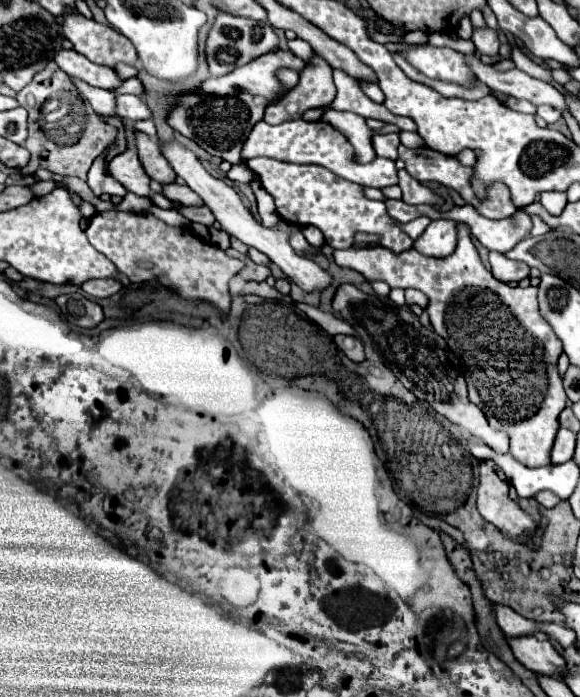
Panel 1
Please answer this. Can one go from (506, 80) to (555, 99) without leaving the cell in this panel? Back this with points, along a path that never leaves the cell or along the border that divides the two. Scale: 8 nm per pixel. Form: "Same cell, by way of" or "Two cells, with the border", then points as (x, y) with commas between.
Same cell, by way of (509, 77)

